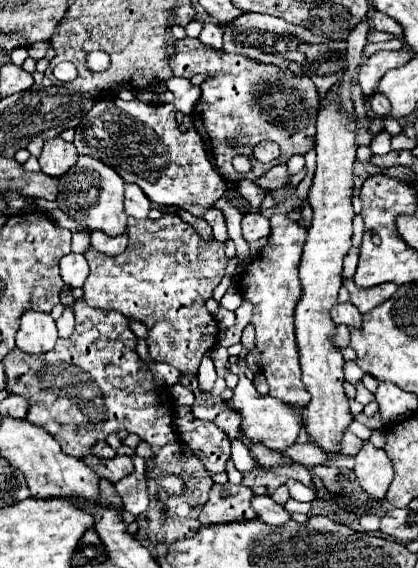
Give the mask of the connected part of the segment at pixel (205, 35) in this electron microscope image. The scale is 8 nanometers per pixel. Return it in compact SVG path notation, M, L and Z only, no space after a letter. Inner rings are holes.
M205 23L199 39L201 39L201 43L207 45L207 47L221 49L221 47L223 47L223 27L221 27L219 23Z

